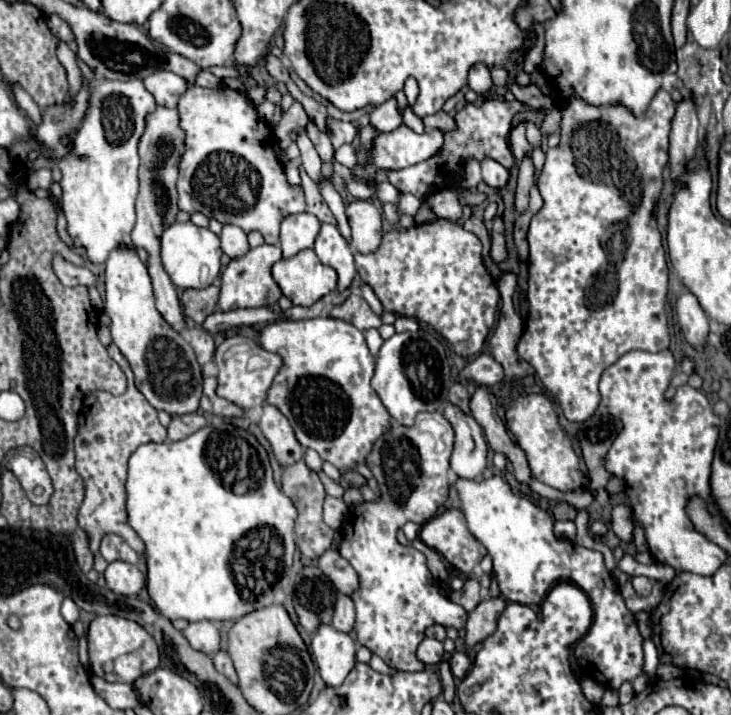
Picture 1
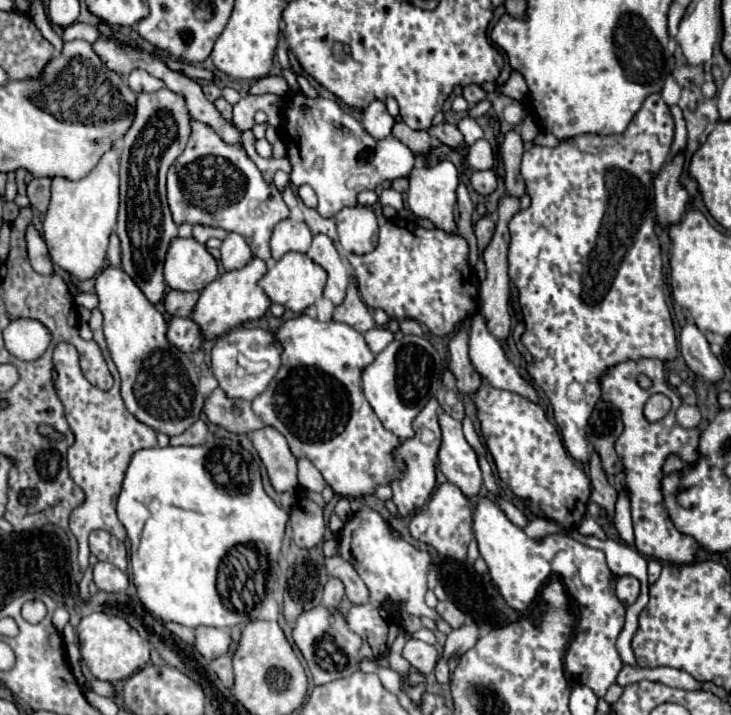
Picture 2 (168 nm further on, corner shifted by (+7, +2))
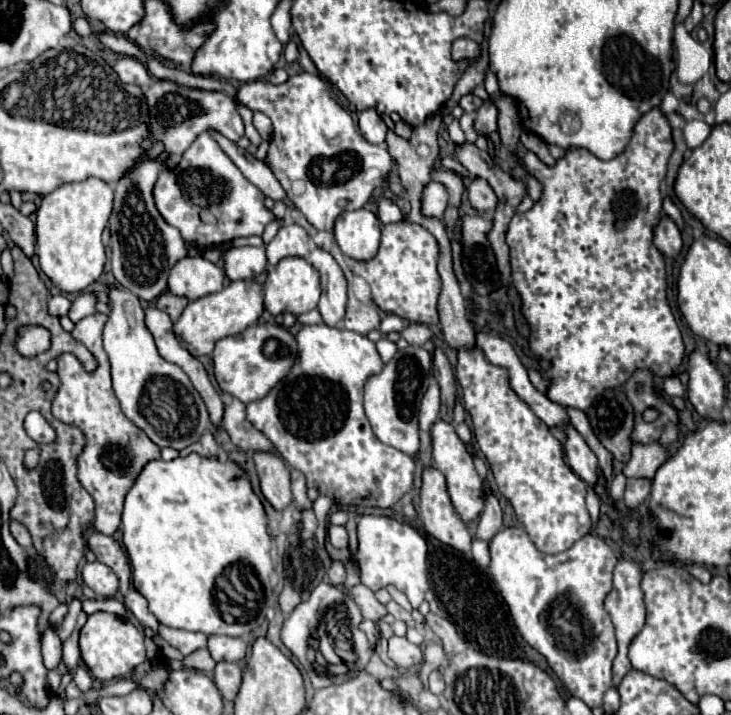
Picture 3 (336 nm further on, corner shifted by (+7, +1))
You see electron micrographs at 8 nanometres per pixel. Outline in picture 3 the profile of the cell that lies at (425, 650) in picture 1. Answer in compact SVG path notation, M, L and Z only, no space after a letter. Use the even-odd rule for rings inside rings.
M389 638L389 658L397 664L397 666L419 666L421 658L423 658L423 648L417 644L411 644L407 638Z

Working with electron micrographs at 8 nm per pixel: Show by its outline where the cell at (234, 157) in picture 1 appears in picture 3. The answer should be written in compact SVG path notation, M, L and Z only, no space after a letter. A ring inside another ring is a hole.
M209 132L199 134L183 156L159 174L153 194L163 218L179 228L183 240L191 240L199 248L221 246L237 236L261 236L265 226L275 220L273 212L263 204L261 190L237 170Z

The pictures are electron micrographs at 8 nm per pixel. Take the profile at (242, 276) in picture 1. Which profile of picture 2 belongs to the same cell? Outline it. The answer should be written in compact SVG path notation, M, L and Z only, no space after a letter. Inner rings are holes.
M255 257L247 267L237 269L237 271L227 271L221 277L217 277L217 281L209 283L203 291L201 297L197 301L197 305L193 307L191 319L199 325L201 337L203 339L215 339L219 335L229 333L233 327L251 321L251 319L259 319L265 315L265 311L269 309L271 301L265 295L265 291L259 287L259 279L267 273L265 263Z

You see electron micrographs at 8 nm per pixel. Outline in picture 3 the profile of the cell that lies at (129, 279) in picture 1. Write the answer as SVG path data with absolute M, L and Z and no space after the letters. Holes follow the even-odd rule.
M109 286L109 320L105 324L103 332L103 346L111 362L111 376L113 376L113 390L121 402L123 414L137 424L159 448L171 446L175 450L181 450L193 442L199 440L199 436L209 428L209 414L205 408L205 402L193 388L189 376L171 362L165 362L157 354L157 346L153 342L153 336L149 334L145 326L145 310L135 294L131 294L125 288Z

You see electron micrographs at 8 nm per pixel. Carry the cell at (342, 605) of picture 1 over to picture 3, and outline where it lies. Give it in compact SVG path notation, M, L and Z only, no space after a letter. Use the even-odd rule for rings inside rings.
M333 562L329 568L329 582L333 586L343 586L345 582L345 566L341 562Z

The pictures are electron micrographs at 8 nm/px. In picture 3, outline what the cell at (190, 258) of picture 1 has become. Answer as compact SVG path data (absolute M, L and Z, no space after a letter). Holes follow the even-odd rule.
M185 256L171 268L169 292L197 300L211 292L219 292L223 288L223 278L225 272L203 256Z

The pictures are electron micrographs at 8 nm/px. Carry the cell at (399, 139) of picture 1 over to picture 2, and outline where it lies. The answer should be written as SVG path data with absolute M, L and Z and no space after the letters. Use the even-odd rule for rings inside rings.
M303 93L289 95L283 101L283 123L295 123L295 129L289 131L287 159L291 163L291 185L311 185L317 193L319 205L317 213L321 217L333 217L343 207L357 205L357 195L365 189L375 189L385 181L395 181L407 177L413 169L415 155L407 145L395 137L373 139L363 125L343 113L343 109L323 97L307 97Z

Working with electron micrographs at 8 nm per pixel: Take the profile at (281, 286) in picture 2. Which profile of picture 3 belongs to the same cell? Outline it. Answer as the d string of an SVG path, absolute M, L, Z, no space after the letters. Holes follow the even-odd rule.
M283 258L277 266L269 268L269 276L263 286L263 302L265 308L277 316L281 312L291 312L291 314L303 314L309 312L317 306L321 296L321 284L319 284L319 274L317 270L305 260L305 258Z

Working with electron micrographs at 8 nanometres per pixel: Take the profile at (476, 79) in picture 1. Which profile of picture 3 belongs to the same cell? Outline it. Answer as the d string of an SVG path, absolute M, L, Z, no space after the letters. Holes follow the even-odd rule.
M467 94L467 96L463 96L463 98L459 100L459 106L461 106L465 112L473 112L473 110L477 110L481 104L483 104L483 100L477 98L477 96L473 96L473 94Z

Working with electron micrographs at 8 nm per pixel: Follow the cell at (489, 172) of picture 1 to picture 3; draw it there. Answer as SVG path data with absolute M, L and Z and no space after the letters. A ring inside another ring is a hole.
M473 178L473 182L469 184L467 192L469 192L469 202L471 202L471 206L473 206L479 214L483 214L483 212L487 212L487 210L493 210L495 204L497 204L497 196L495 196L493 188L491 188L489 182L485 182L483 178Z

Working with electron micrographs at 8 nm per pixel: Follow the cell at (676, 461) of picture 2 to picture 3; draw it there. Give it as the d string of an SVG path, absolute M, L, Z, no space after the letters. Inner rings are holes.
M667 424L659 442L651 446L635 444L631 450L631 460L625 464L623 474L628 478L653 478L659 466L669 458L677 442L677 426Z

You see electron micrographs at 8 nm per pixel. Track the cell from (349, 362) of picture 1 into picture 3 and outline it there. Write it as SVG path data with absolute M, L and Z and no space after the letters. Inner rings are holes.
M327 324L303 326L295 338L297 362L265 398L247 404L249 422L273 442L277 452L281 452L291 468L305 474L307 486L315 486L321 494L329 496L337 504L391 508L403 498L403 494L413 488L415 462L409 454L393 446L385 446L373 434L369 420L365 418L363 380L383 368L383 362L375 350L375 342L371 342L363 334L343 328L331 328Z

